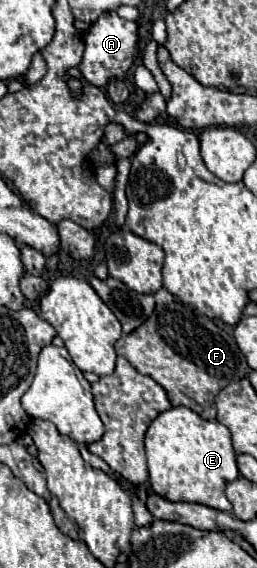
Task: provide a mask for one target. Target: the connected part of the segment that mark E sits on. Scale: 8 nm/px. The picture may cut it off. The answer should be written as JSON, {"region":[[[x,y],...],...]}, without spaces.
{"region":[[[172,408],[162,412],[146,430],[146,458],[150,472],[150,490],[170,502],[204,504],[214,510],[230,512],[232,504],[224,496],[228,482],[238,478],[236,452],[230,430],[216,422],[204,420],[190,408]]]}

